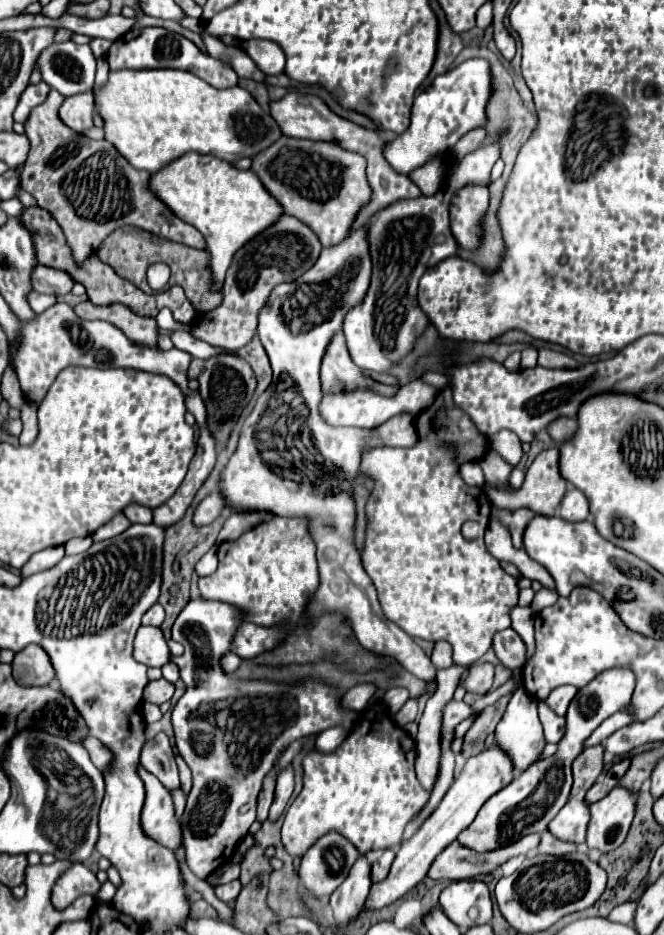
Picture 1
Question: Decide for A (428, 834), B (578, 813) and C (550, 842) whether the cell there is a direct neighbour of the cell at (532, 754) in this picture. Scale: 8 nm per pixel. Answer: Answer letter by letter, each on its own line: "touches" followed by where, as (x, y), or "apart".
A: touches (507, 757)
B: apart
C: apart

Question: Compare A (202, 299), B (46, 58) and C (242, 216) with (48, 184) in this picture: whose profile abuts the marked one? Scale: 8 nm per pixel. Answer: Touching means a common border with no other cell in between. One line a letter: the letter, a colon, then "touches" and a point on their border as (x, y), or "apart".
A: touches (151, 233)
B: touches (58, 91)
C: touches (175, 213)

